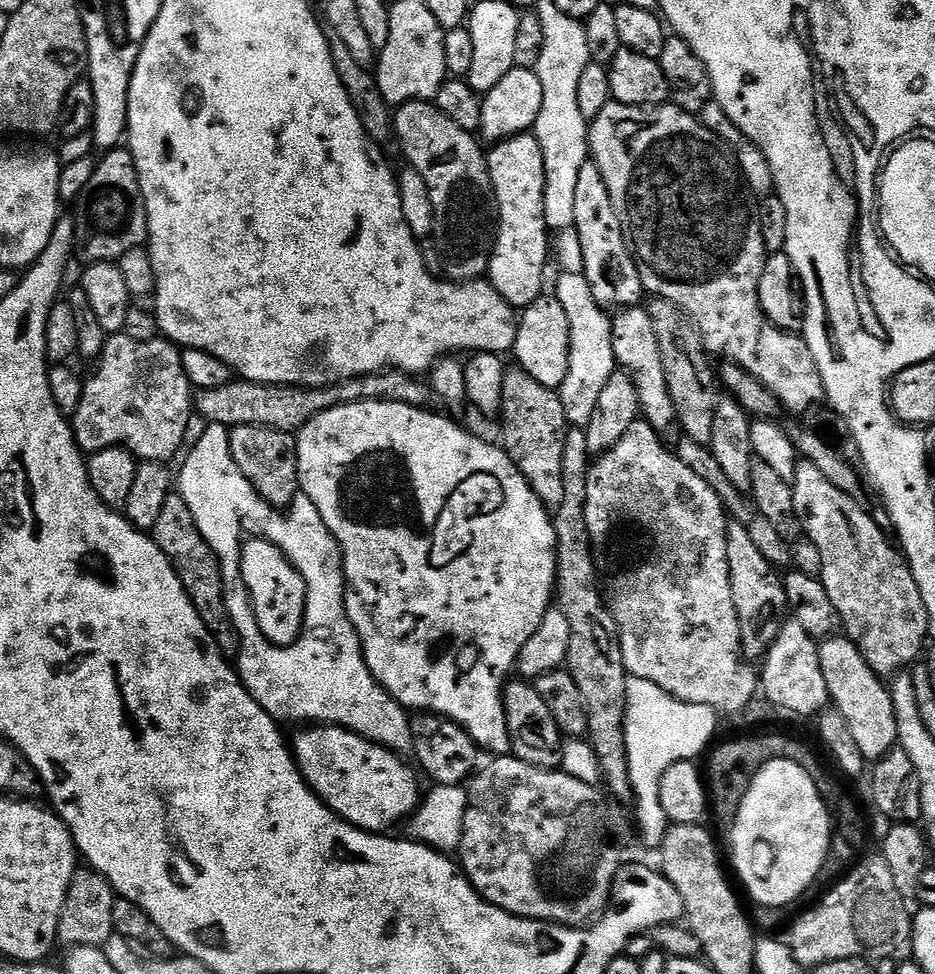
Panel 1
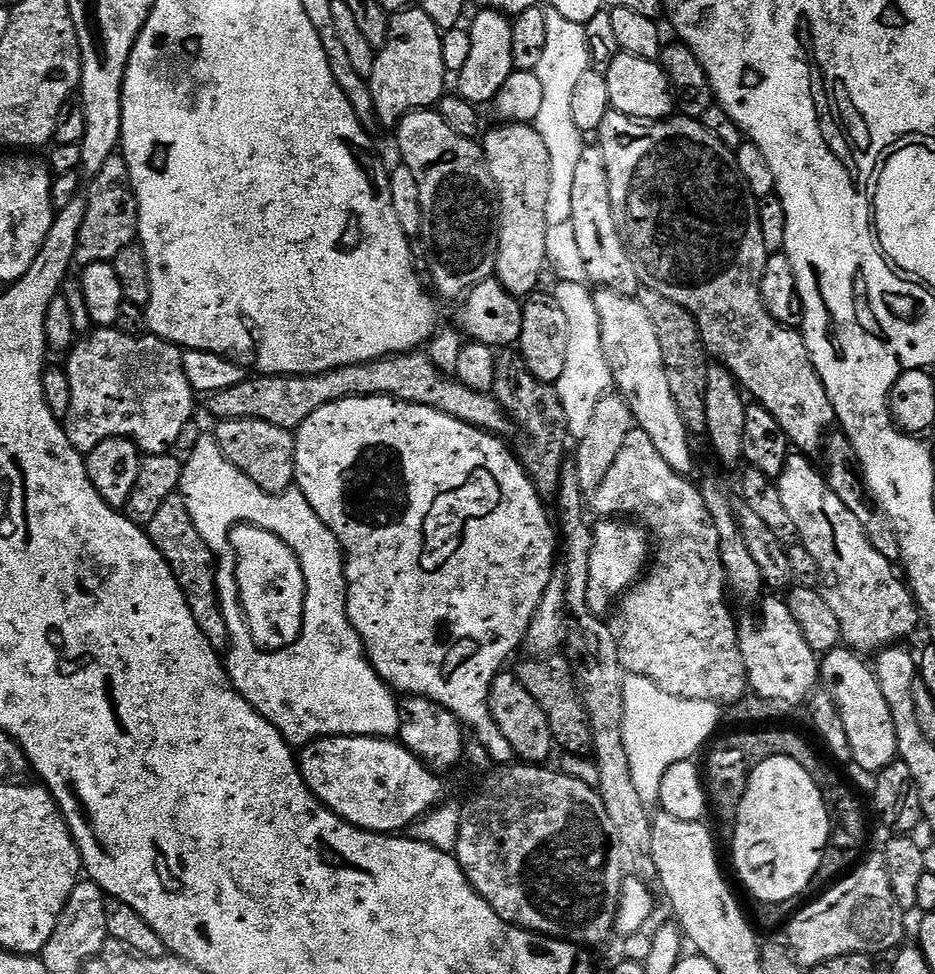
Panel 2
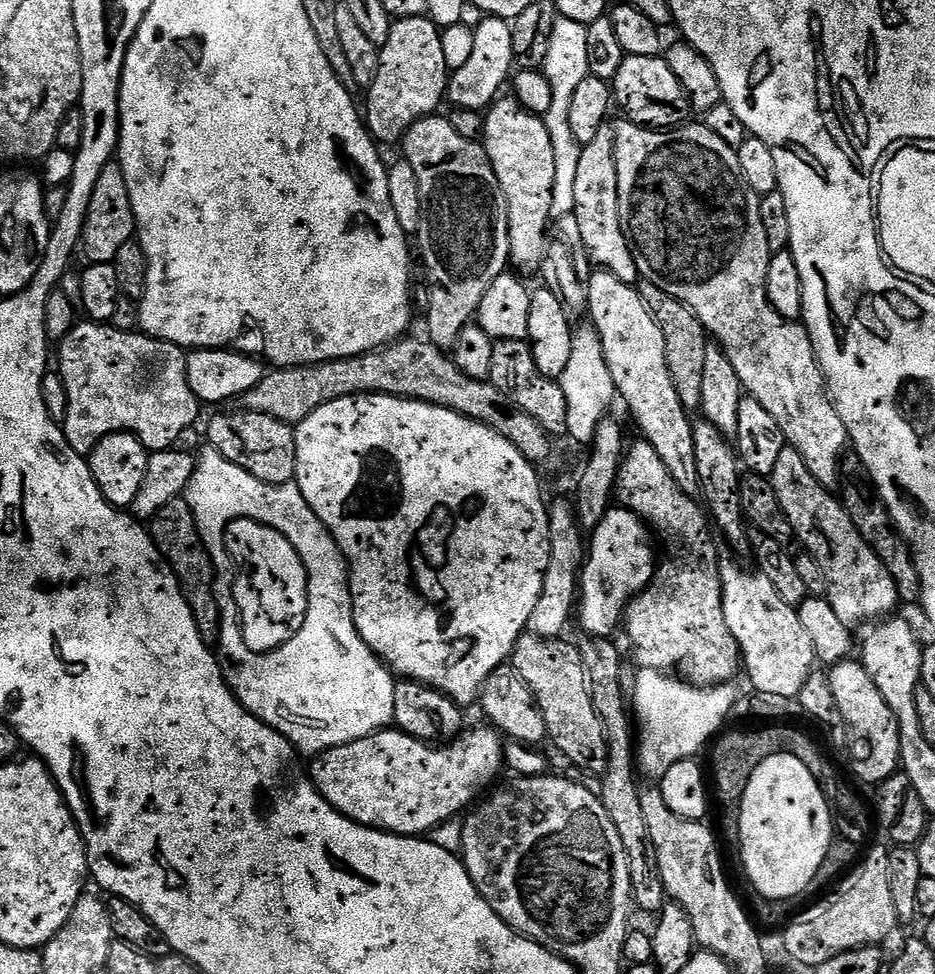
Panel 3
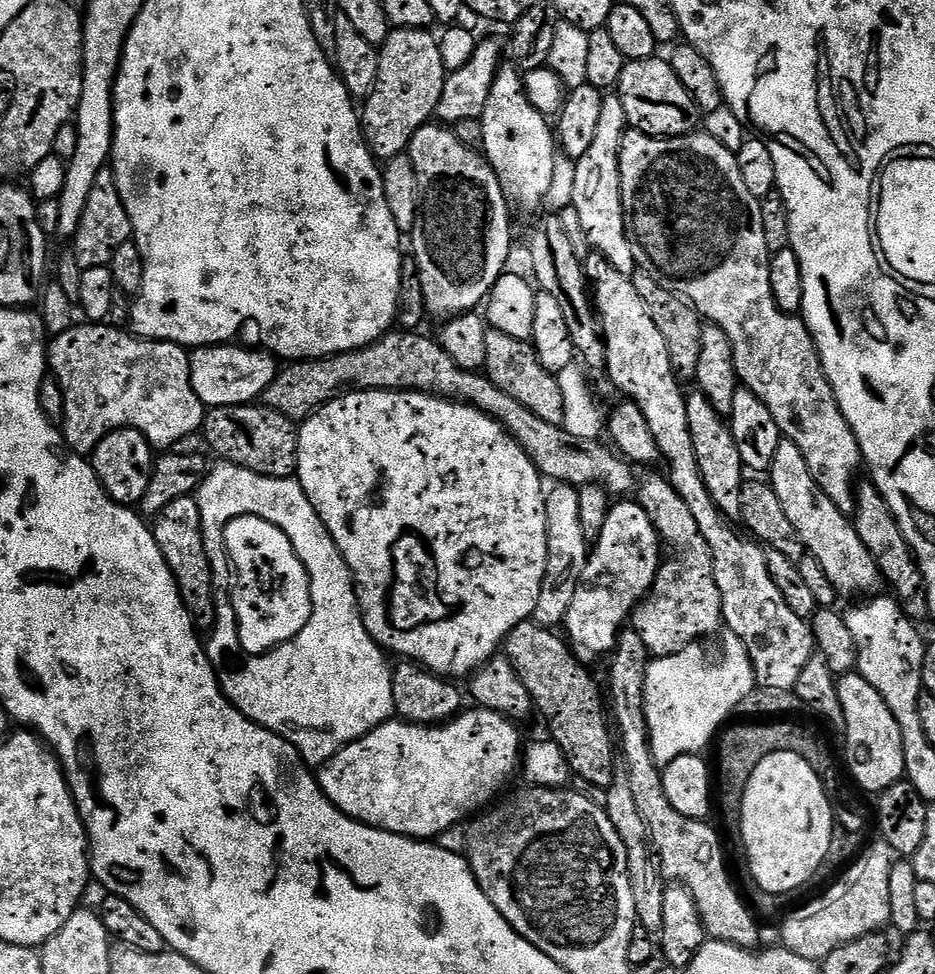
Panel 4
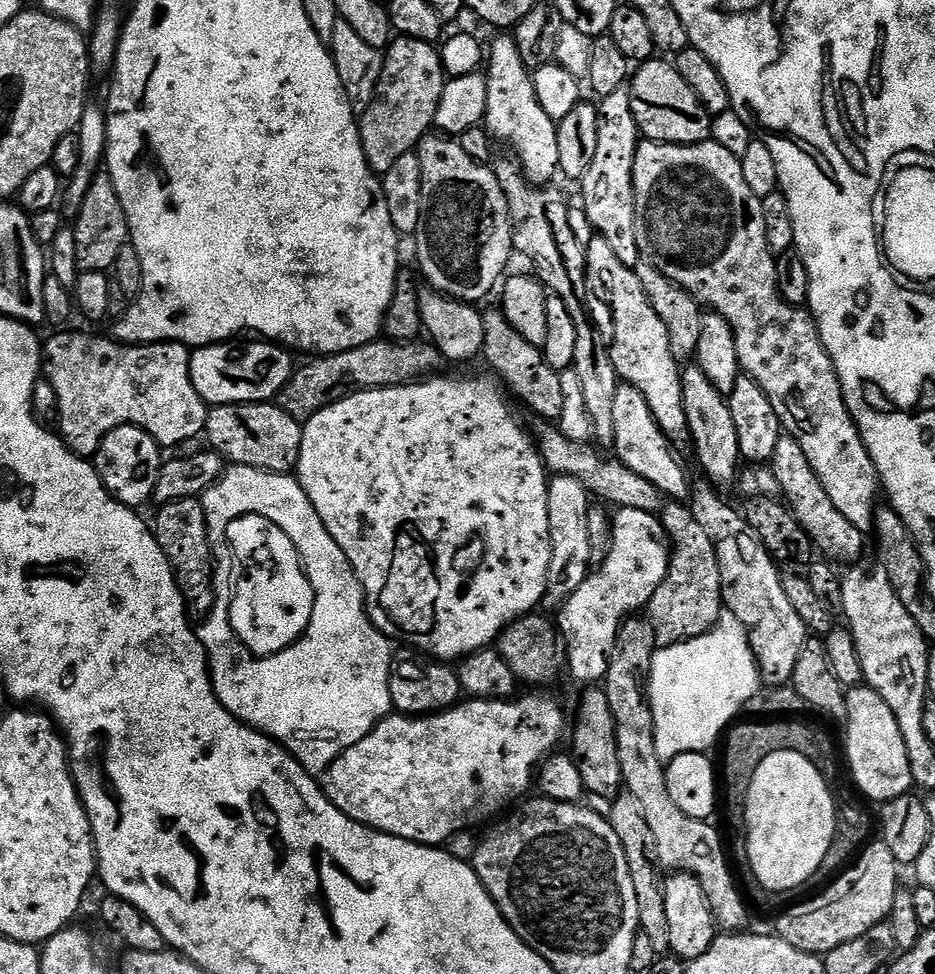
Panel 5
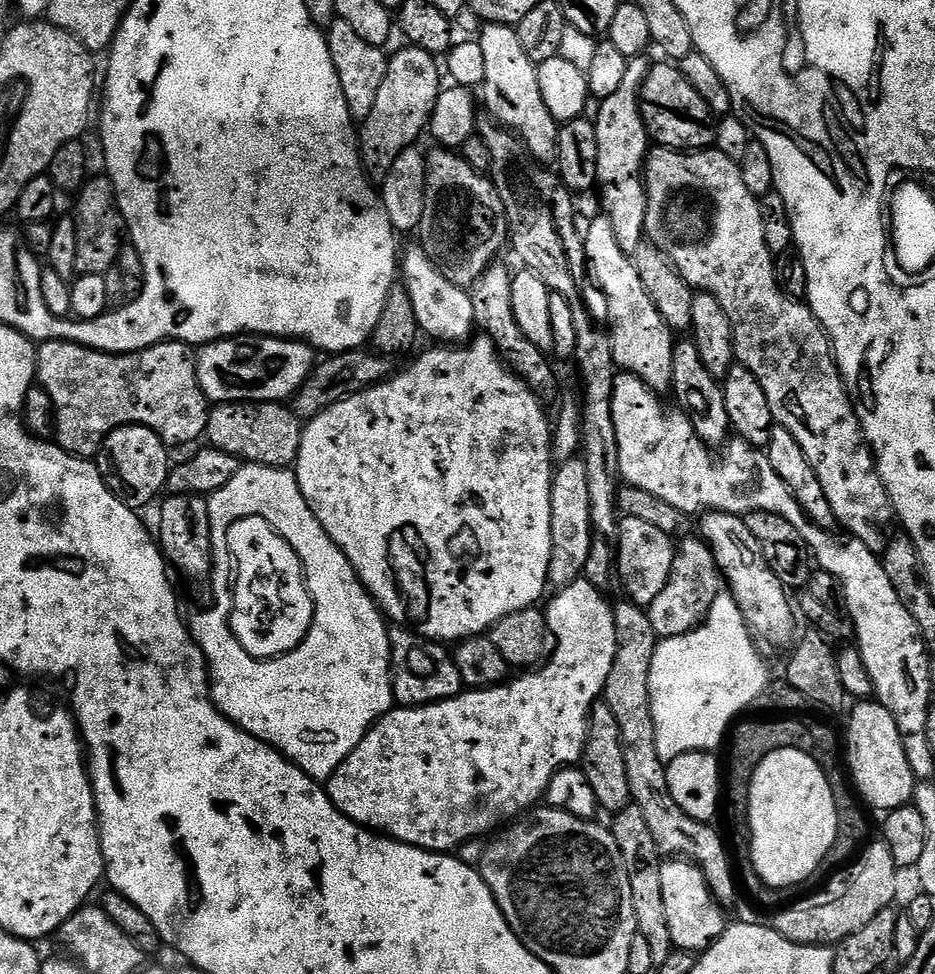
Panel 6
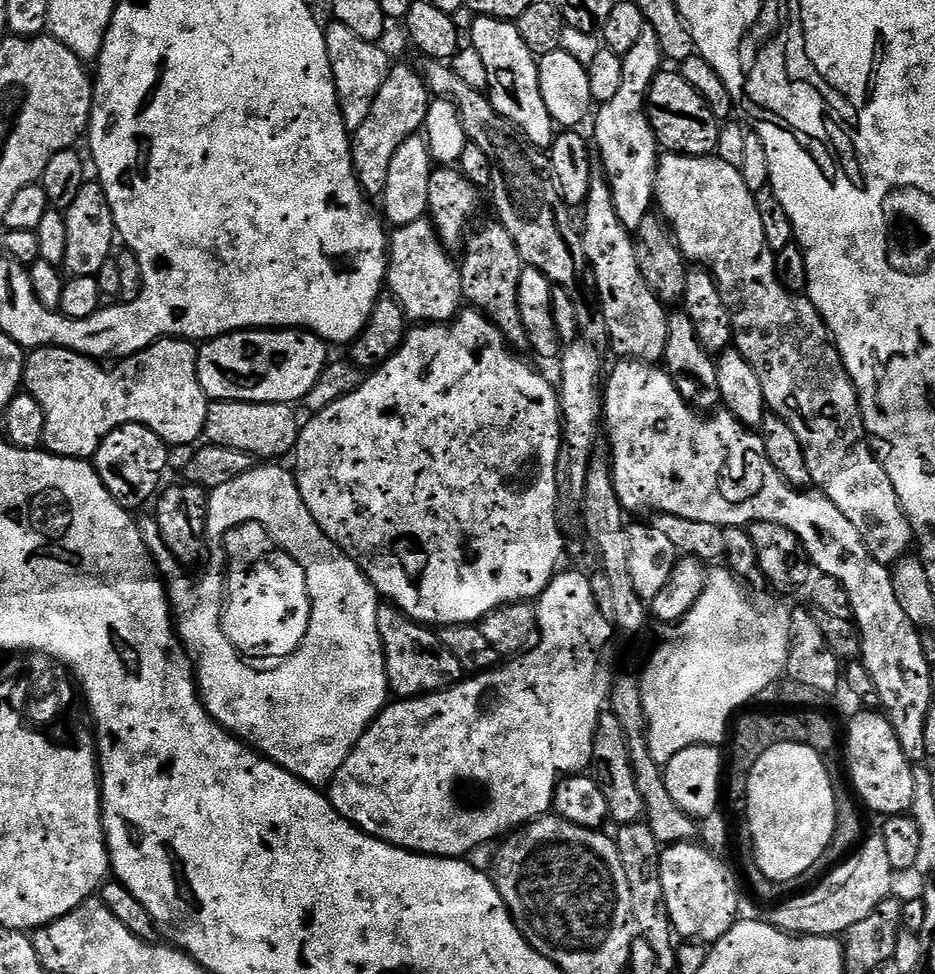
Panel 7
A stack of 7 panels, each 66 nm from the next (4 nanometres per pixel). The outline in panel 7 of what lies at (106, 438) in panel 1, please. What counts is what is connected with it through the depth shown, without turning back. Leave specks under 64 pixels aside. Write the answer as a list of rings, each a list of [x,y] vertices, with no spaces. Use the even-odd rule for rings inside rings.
[[[161,338],[155,344],[151,344],[149,348],[143,348],[141,352],[135,352],[132,356],[123,357],[113,368],[104,368],[105,366],[99,360],[93,360],[91,356],[83,356],[74,350],[66,350],[65,348],[34,348],[27,353],[24,361],[24,382],[23,391],[29,392],[34,398],[38,398],[38,406],[42,406],[42,414],[46,414],[46,430],[44,431],[43,447],[51,452],[53,456],[65,456],[66,458],[74,458],[75,460],[91,461],[96,455],[98,446],[107,438],[116,428],[121,428],[127,424],[141,424],[150,430],[154,430],[154,434],[158,434],[158,438],[162,438],[164,443],[171,446],[174,444],[193,444],[197,443],[197,439],[204,436],[204,427],[206,426],[206,414],[208,413],[208,405],[210,403],[207,394],[202,390],[202,382],[198,382],[198,370],[196,369],[196,358],[198,348],[191,340],[182,340],[179,338]]]

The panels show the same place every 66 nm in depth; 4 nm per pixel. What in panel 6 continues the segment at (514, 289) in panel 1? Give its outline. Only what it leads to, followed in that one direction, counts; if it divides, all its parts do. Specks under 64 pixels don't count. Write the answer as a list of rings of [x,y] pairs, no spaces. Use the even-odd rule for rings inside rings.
[[[484,24],[482,30],[484,33],[479,33],[478,36],[484,63],[482,91],[489,110],[493,112],[489,113],[523,140],[535,160],[555,161],[561,125],[551,116],[543,101],[537,65],[526,58],[526,50],[522,50],[522,42],[518,42],[515,27],[507,24]]]

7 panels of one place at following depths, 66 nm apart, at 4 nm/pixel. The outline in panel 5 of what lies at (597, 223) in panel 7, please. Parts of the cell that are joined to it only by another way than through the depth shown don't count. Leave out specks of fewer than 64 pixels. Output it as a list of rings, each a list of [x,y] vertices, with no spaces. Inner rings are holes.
[[[593,235],[586,247],[586,280],[589,285],[597,284],[604,291],[608,308],[612,311],[612,340],[616,345],[611,345],[610,351],[614,370],[623,383],[634,386],[634,390],[646,398],[646,406],[650,406],[658,426],[669,441],[676,446],[687,445],[690,437],[686,426],[686,410],[682,410],[682,368],[674,354],[670,354],[670,338],[666,334],[666,326],[662,318],[654,314],[654,306],[648,304],[635,268],[627,268],[618,262],[618,254],[610,250],[610,242]]]

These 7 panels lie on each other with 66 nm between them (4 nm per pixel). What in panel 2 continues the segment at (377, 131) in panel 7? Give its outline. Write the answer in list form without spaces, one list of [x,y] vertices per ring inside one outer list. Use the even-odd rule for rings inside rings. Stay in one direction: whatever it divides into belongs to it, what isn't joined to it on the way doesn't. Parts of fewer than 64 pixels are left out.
[[[419,6],[395,13],[389,19],[388,37],[384,47],[376,53],[374,70],[370,77],[376,118],[381,125],[395,126],[406,114],[439,105],[441,96],[446,92],[443,41],[442,29]]]

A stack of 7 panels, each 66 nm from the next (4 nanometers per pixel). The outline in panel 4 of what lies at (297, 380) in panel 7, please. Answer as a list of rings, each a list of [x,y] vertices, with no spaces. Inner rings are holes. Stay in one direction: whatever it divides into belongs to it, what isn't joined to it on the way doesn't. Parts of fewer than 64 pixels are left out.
[[[213,346],[210,348],[195,349],[189,355],[190,382],[194,386],[194,394],[198,394],[200,401],[208,408],[218,406],[234,406],[235,404],[251,404],[259,401],[264,391],[274,382],[278,371],[277,357],[267,350],[256,348],[232,348],[236,346]]]

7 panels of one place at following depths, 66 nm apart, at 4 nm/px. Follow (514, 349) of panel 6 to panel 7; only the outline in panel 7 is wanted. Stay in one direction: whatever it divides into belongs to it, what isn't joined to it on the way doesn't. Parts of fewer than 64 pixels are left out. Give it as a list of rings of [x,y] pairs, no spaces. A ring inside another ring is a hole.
[[[499,222],[484,224],[474,232],[467,237],[468,253],[465,254],[464,261],[461,259],[458,264],[464,299],[469,305],[483,310],[491,317],[517,353],[527,353],[530,349],[530,338],[522,322],[522,310],[518,310],[518,282],[526,265],[520,257],[518,246],[512,235]]]

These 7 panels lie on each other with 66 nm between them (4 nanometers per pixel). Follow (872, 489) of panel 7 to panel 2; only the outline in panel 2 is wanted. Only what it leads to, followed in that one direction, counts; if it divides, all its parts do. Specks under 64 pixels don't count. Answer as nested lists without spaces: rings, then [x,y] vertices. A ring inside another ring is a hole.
[[[611,110],[602,118],[598,147],[606,158],[610,202],[620,237],[638,270],[641,285],[666,294],[670,302],[678,302],[678,306],[690,310],[700,327],[700,343],[705,353],[727,368],[755,403],[778,418],[778,426],[786,430],[789,441],[795,447],[797,444],[803,455],[815,457],[833,427],[836,411],[816,372],[803,335],[775,320],[764,304],[762,282],[770,253],[762,238],[757,201],[746,194],[735,151],[714,138],[699,119],[676,119],[635,120]]]

